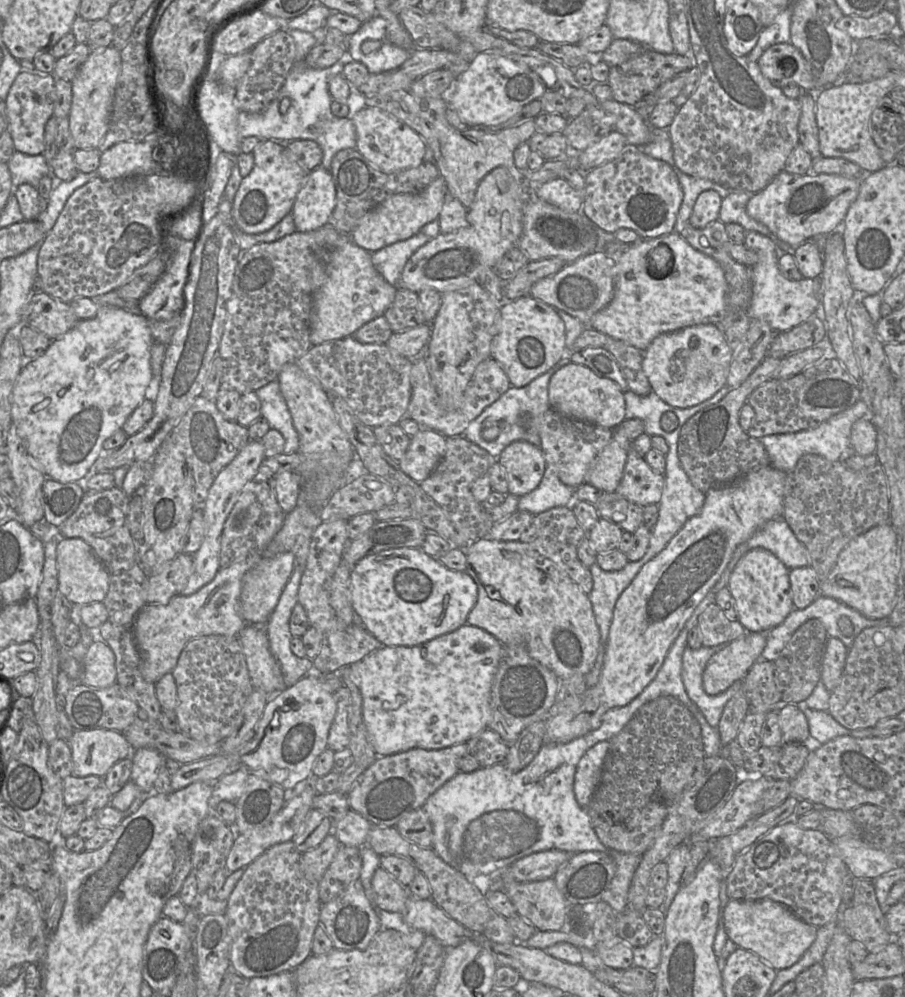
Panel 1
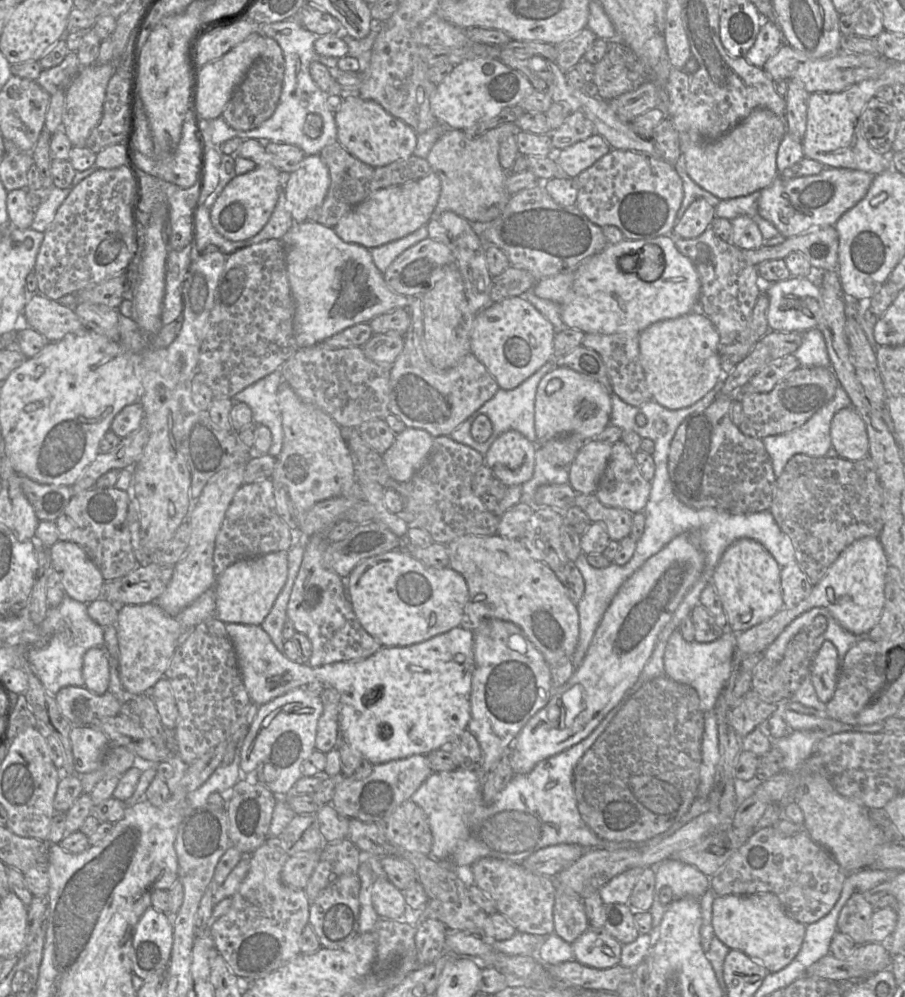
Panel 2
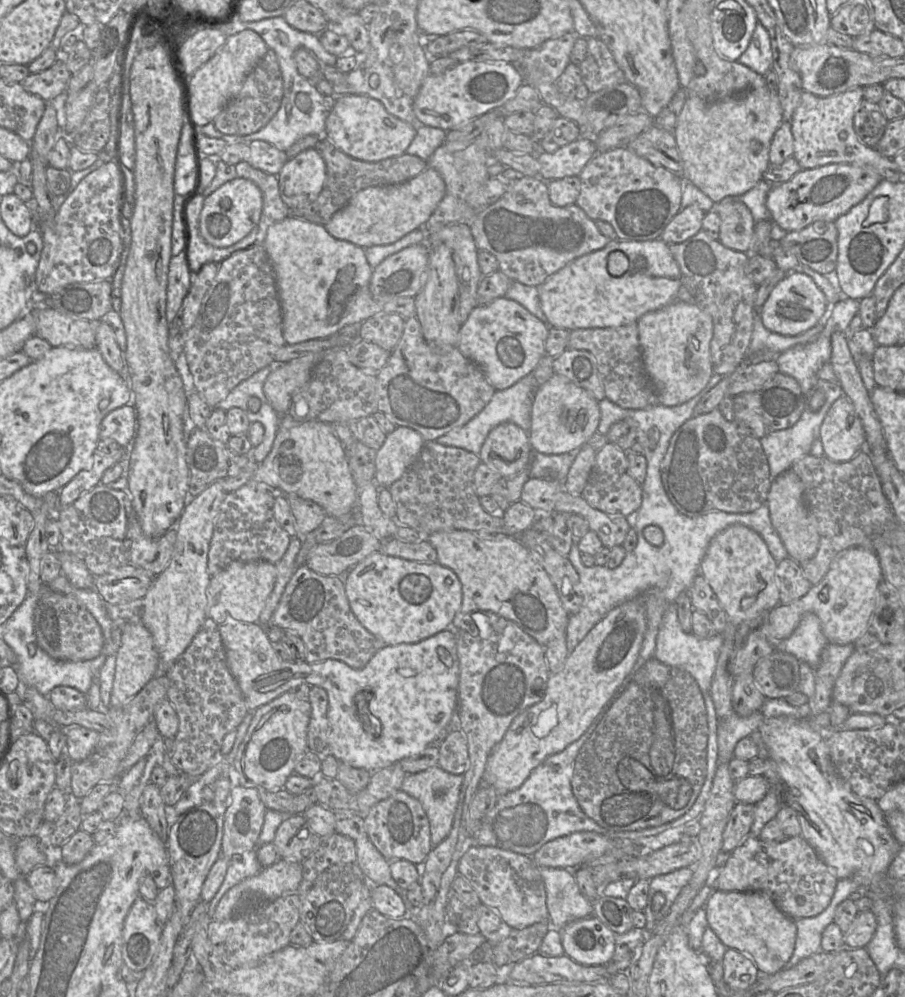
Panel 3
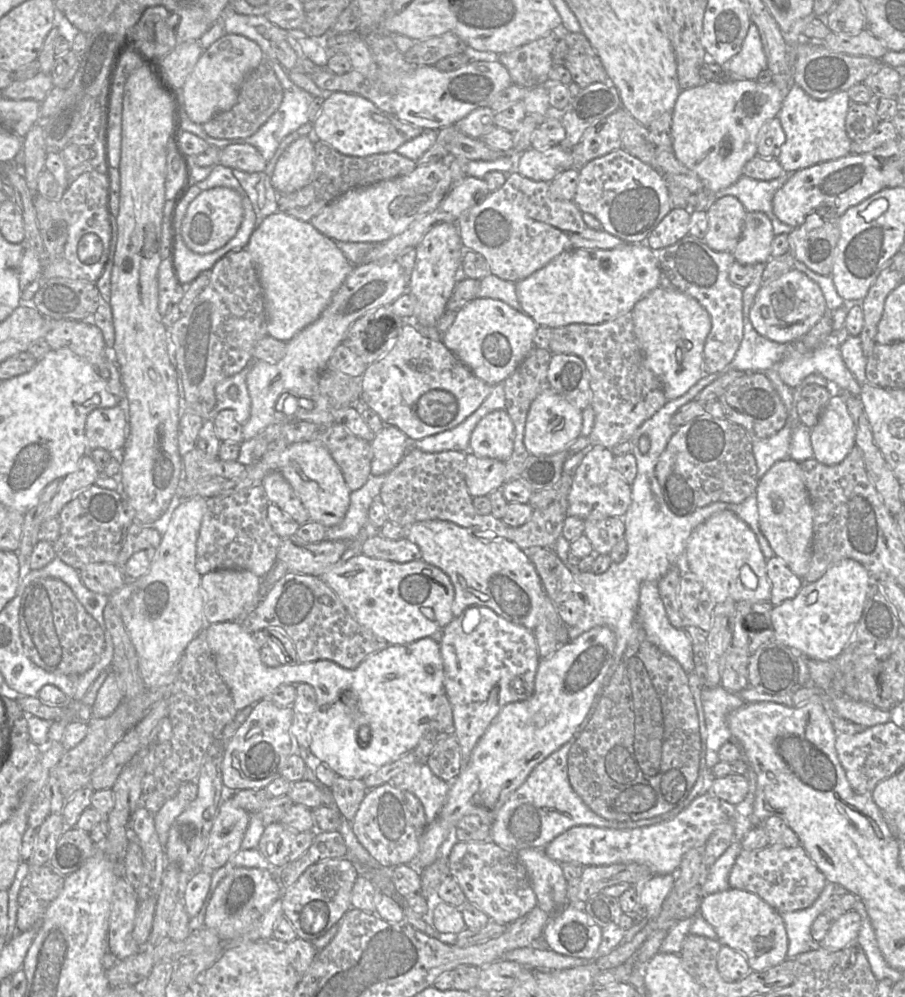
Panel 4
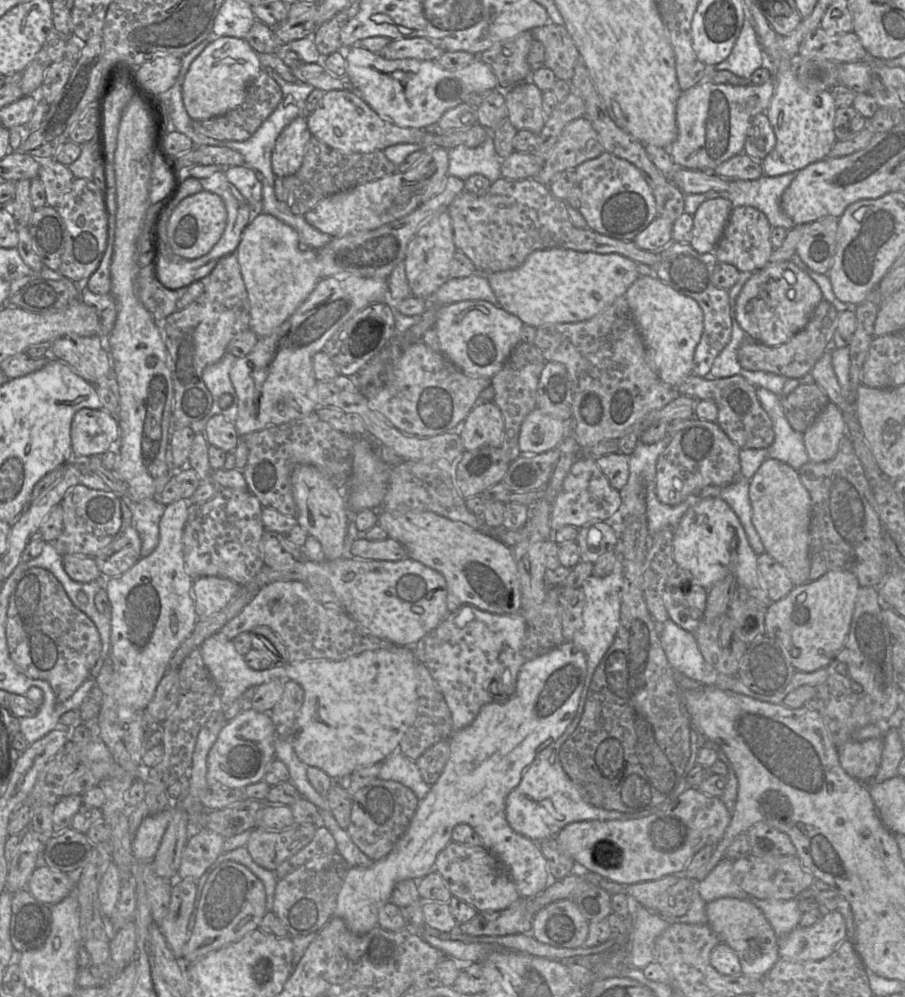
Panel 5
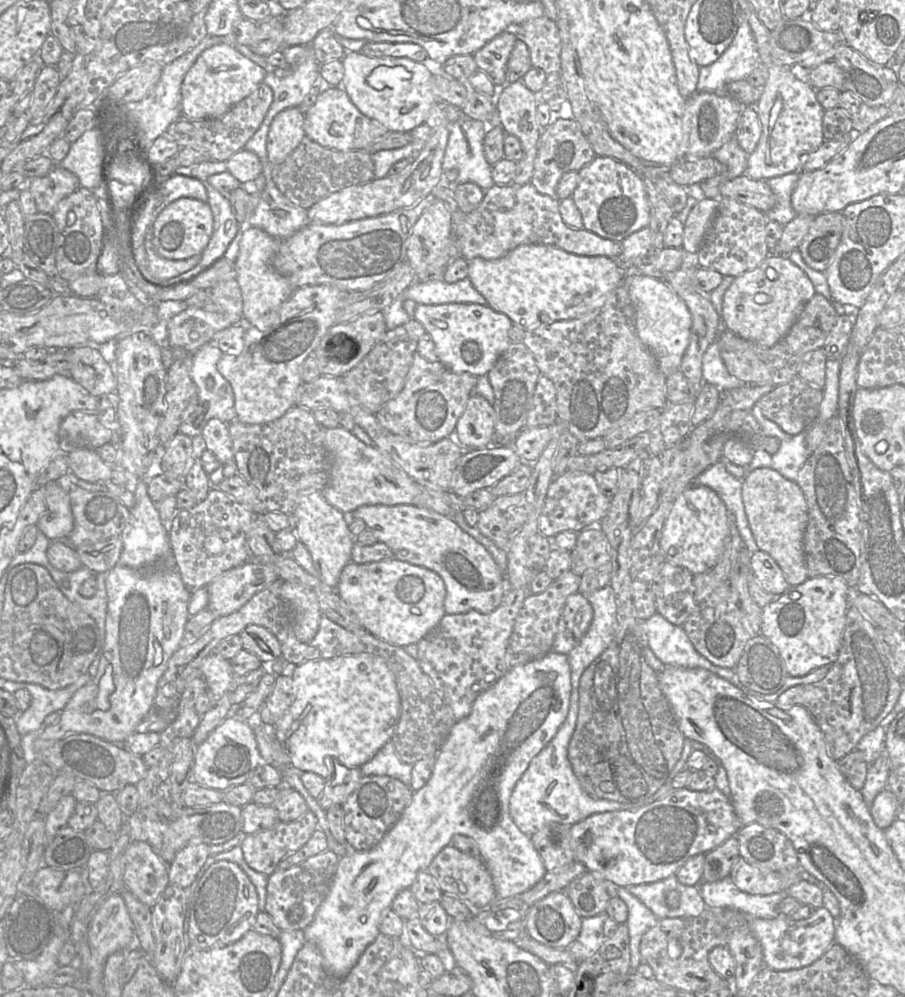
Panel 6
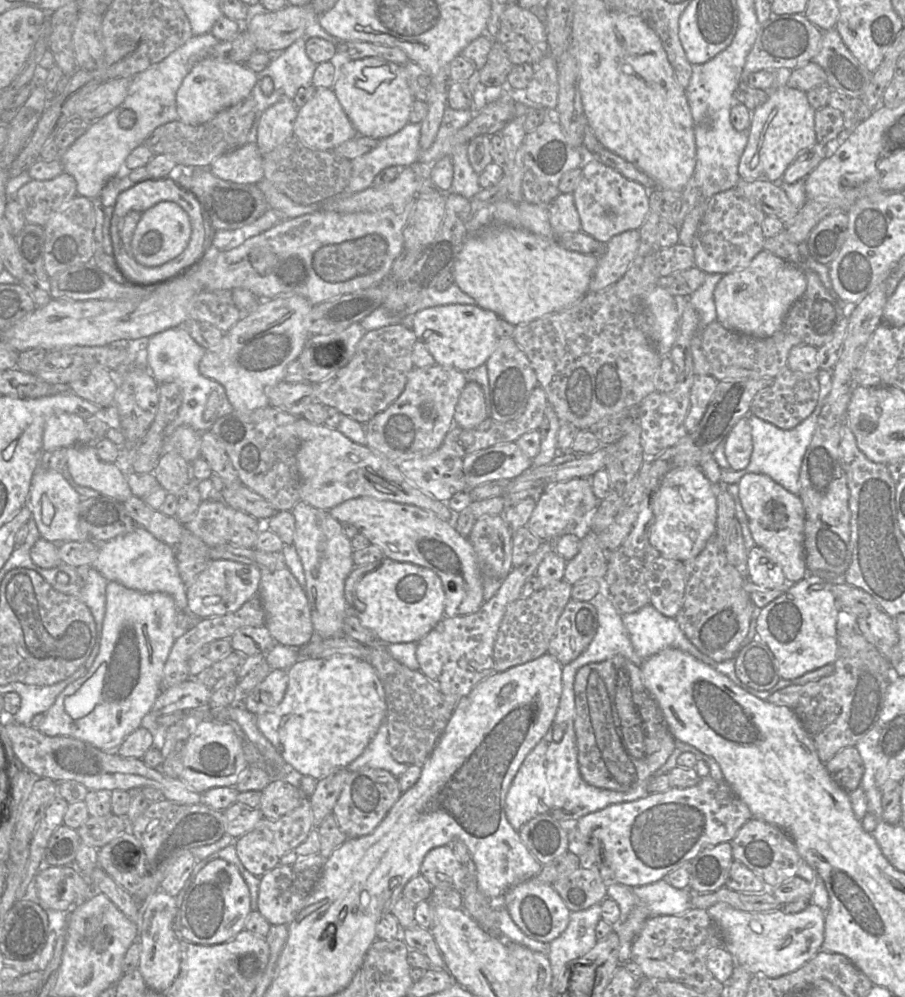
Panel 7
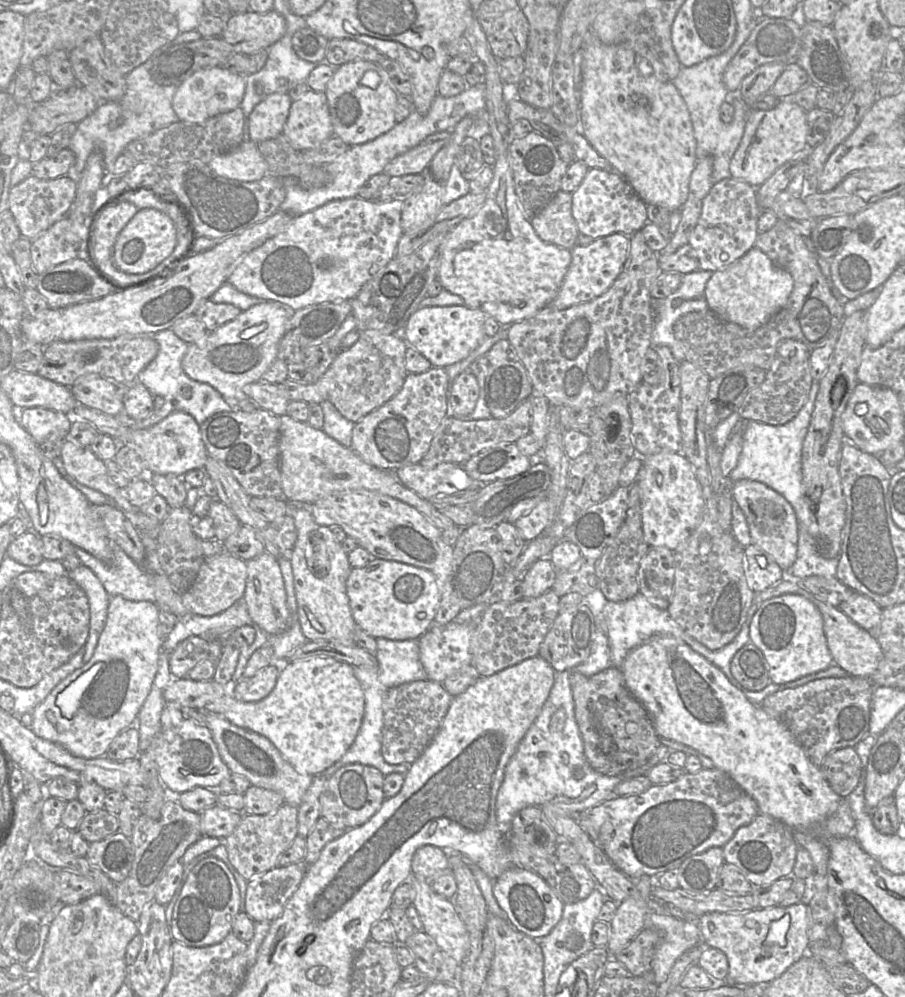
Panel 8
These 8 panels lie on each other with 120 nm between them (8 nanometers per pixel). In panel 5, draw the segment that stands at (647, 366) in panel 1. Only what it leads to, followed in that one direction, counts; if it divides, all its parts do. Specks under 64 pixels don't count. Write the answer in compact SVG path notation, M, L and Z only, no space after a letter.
M639 275L625 296L652 367L665 384L675 388L692 373L694 352L703 332L701 307L693 298L651 275Z

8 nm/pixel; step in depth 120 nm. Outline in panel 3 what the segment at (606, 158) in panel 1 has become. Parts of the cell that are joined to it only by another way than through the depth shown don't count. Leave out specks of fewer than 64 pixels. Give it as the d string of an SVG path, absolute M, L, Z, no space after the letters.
M578 138L552 153L538 154L539 177L551 181L566 176L579 176L585 165L598 153L593 139Z

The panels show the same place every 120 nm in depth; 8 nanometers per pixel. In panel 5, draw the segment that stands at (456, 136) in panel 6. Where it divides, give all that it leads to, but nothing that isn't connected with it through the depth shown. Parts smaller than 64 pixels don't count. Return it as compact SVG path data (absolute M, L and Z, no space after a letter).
M491 131L478 146L456 146L448 150L448 174L462 180L474 174L487 177L492 183L501 177L501 158L494 147Z

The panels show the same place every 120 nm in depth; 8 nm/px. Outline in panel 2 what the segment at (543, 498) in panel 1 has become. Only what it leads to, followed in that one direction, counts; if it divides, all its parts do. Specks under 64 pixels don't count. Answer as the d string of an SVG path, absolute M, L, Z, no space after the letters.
M537 445L533 476L522 484L520 502L528 504L535 509L537 506L534 503L534 494L540 485L567 484L568 480L569 467L556 466L548 462L541 448Z

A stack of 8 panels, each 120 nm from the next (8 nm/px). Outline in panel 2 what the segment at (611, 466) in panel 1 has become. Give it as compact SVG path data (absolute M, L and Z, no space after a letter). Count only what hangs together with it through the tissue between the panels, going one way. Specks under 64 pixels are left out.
M595 439L585 442L569 466L568 484L579 494L593 494L610 458L612 444Z

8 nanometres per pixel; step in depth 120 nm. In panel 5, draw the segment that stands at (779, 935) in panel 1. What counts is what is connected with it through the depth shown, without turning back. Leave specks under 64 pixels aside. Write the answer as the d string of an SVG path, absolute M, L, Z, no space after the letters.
M720 898L706 904L708 925L721 942L738 956L742 974L750 978L762 978L779 960L778 937L763 912L750 900Z

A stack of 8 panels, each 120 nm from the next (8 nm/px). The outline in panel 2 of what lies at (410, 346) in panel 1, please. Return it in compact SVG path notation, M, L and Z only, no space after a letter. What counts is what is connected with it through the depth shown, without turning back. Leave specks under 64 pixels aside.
M373 334L361 348L364 355L378 364L393 364L404 346L404 335Z

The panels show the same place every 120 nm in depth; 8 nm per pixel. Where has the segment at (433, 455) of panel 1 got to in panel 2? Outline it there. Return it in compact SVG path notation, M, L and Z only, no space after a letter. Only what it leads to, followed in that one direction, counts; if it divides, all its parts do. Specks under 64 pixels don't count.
M406 427L396 434L392 445L382 454L391 477L407 482L417 472L431 449L434 437L427 431Z

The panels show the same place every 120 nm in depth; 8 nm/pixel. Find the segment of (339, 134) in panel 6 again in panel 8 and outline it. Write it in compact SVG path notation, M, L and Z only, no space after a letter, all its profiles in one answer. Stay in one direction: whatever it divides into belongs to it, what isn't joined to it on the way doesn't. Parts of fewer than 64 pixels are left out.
M310 89L300 99L292 101L282 135L298 151L314 148L324 140L333 136L333 126L325 92Z

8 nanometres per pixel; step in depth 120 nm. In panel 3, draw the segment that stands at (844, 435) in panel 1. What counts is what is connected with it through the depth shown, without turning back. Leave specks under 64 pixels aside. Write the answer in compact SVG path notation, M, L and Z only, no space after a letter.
M818 379L816 389L823 391L825 394L825 402L819 410L812 411L806 407L799 420L792 427L771 432L760 439L767 457L772 480L782 472L790 469L795 461L810 454L812 443L820 438L820 428L830 407L839 397L846 396L838 382L833 383Z

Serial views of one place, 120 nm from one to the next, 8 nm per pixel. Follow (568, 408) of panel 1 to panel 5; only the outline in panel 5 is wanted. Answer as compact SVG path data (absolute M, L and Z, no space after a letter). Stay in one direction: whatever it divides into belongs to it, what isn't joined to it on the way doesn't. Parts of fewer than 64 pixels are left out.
M534 408L523 420L519 448L521 455L544 453L554 449L564 438L563 420Z

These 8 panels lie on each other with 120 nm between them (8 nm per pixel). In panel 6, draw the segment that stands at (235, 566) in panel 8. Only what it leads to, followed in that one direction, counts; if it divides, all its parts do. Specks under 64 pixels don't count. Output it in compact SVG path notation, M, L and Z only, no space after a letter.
M247 561L225 571L207 585L206 609L217 617L231 614L277 579L278 575L271 566Z

